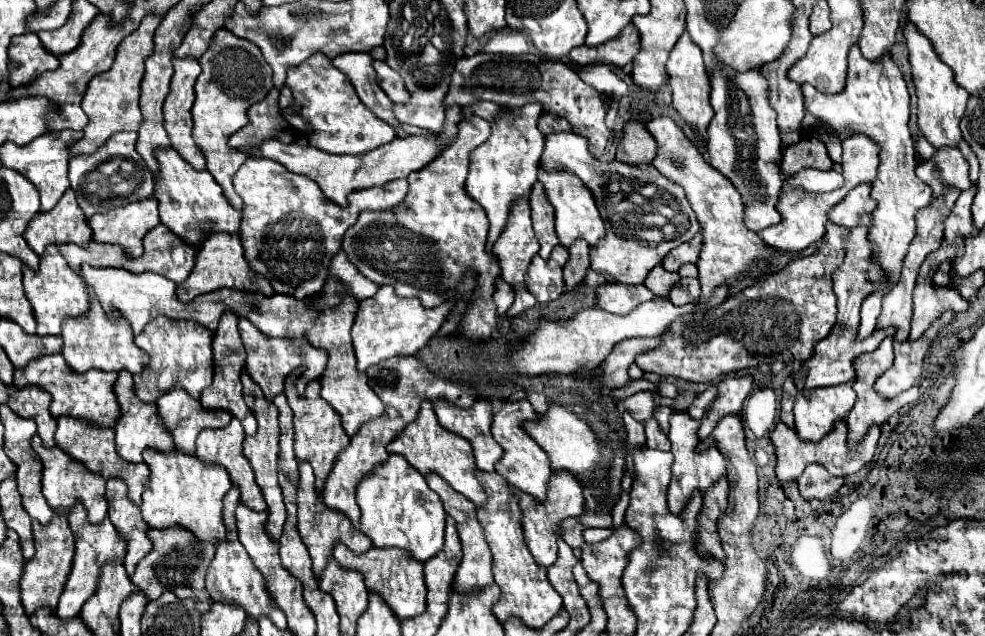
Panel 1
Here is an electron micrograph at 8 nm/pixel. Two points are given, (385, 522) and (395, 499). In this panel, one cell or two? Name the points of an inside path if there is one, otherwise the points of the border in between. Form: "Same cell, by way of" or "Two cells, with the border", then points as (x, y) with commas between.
Same cell, by way of (386, 509)

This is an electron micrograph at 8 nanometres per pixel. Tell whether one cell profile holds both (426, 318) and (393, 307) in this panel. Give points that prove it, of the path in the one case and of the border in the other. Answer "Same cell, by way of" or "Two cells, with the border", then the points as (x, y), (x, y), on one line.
Same cell, by way of (409, 316)

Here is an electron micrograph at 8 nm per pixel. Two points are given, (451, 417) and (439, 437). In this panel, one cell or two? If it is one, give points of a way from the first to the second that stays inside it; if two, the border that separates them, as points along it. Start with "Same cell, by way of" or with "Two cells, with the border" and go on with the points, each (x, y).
Two cells, with the border (433, 402), (434, 411), (442, 427), (448, 429), (448, 431), (453, 431), (456, 435), (460, 435), (460, 437), (470, 442), (477, 468)

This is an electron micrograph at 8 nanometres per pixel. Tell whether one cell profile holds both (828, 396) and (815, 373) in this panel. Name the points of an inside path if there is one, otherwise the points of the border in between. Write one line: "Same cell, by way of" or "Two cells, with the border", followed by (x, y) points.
Two cells, with the border (796, 383), (803, 380), (803, 392), (805, 394), (809, 394), (812, 389), (817, 389), (818, 387), (829, 387), (840, 385), (840, 383), (847, 383)

